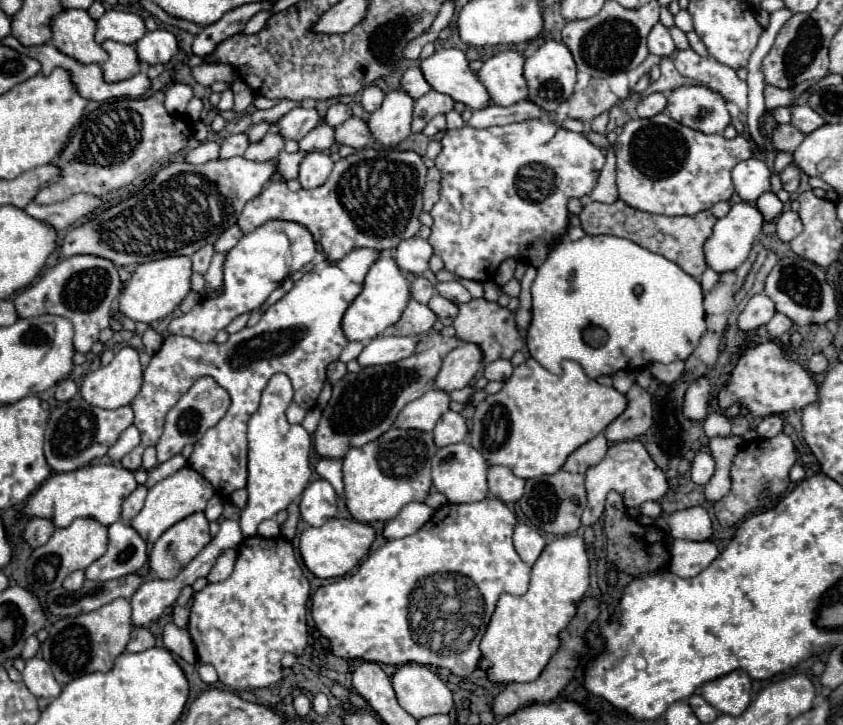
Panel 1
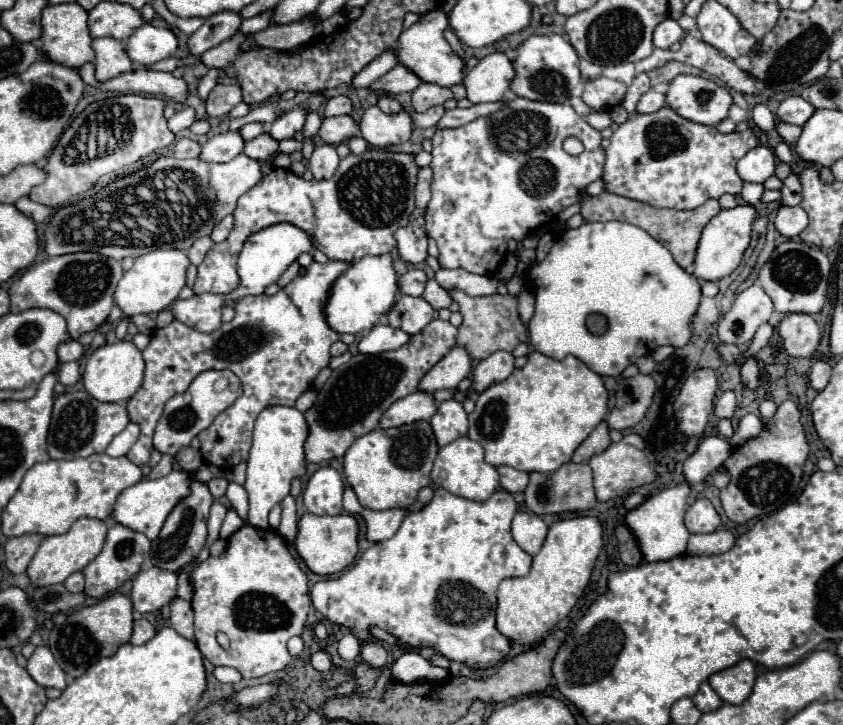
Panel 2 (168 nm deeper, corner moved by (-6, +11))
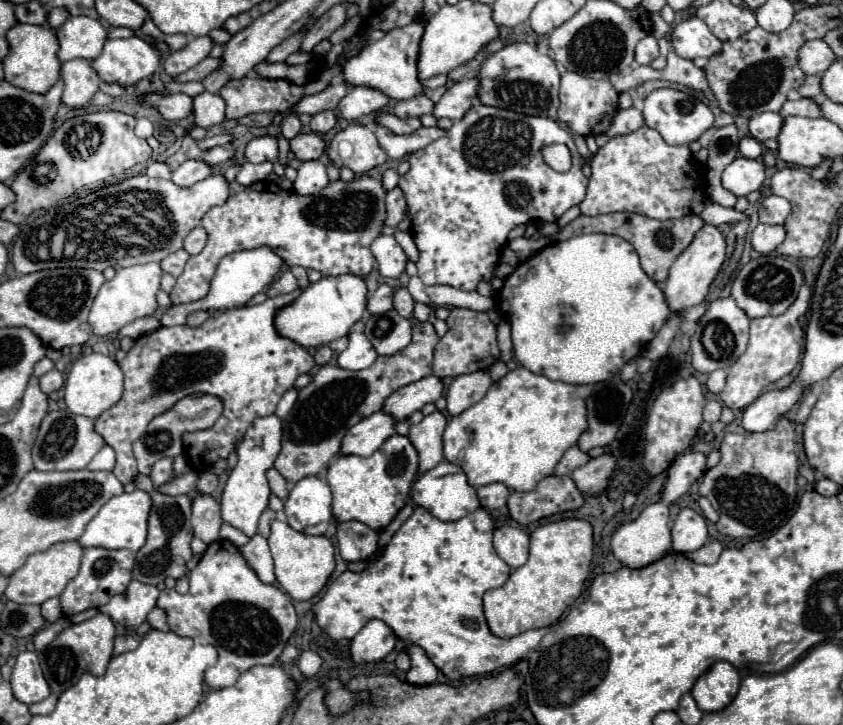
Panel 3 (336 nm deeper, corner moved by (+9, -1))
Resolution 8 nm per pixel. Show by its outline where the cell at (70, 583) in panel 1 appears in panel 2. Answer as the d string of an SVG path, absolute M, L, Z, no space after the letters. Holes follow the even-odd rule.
M75 572L75 574L71 574L71 576L69 576L69 578L63 582L63 586L65 586L69 592L75 592L75 594L83 592L83 586L85 586L83 574L81 574L81 572Z

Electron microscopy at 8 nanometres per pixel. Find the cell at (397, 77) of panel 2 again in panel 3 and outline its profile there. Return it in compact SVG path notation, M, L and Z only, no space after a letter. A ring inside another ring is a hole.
M352 86L348 90L348 94L344 96L344 100L340 100L336 112L340 116L344 116L346 120L358 120L366 114L382 110L384 106L388 106L388 102L390 102L390 98L376 88Z

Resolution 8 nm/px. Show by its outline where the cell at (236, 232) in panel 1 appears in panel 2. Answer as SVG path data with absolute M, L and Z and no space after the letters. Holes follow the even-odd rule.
M225 216L225 218L213 228L213 232L211 232L209 238L211 238L213 242L223 242L223 240L229 236L231 228L233 228L233 218L231 218L231 216Z

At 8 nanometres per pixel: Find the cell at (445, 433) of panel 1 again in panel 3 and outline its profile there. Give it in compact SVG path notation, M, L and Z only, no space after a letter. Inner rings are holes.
M442 412L428 414L428 416L424 416L424 420L420 424L414 424L410 428L408 438L412 440L414 448L418 450L420 472L434 468L436 464L440 464L444 460L444 452L442 452L444 428L446 428L446 416Z

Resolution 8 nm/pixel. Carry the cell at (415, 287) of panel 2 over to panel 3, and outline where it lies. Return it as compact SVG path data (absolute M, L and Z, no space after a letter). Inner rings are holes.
M380 284L378 290L376 290L376 292L370 296L370 300L368 300L368 310L370 310L372 314L388 312L388 310L394 308L392 300L394 300L394 288L388 286L388 284Z

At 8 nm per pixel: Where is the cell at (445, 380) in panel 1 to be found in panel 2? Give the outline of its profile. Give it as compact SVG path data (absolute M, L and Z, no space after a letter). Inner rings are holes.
M455 346L443 360L439 360L419 382L419 390L433 394L437 390L457 388L457 384L471 374L471 358L469 354Z

